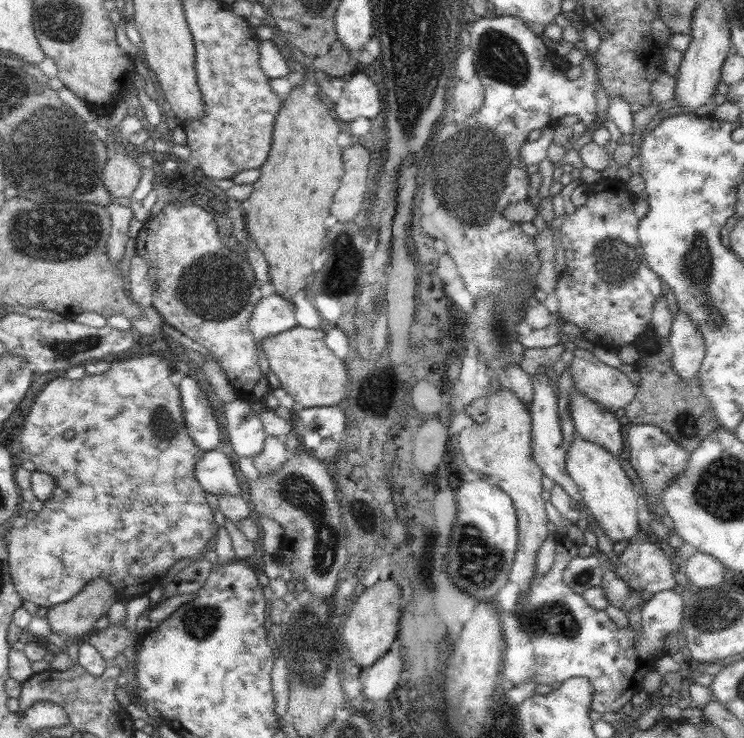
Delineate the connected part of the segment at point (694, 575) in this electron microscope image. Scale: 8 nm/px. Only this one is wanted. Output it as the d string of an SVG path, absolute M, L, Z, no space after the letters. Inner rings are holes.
M696 551L681 566L692 589L719 587L724 582L727 568L722 561L702 551Z

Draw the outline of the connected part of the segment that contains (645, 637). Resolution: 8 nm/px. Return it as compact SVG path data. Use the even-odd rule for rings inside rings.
M558 536L557 552L554 563L544 575L536 575L530 581L530 589L520 604L508 610L498 608L498 618L501 620L502 638L505 643L501 676L512 683L512 687L533 681L536 685L552 685L555 682L565 682L574 677L583 677L589 681L594 690L591 710L598 713L617 712L632 697L642 692L641 682L647 673L653 671L659 658L667 654L665 650L666 637L673 632L681 631L684 620L684 600L681 594L673 590L657 592L644 603L641 611L642 627L640 631L632 626L621 629L610 619L605 610L592 608L581 594L578 594L564 584L562 572L577 554L577 545L565 536Z

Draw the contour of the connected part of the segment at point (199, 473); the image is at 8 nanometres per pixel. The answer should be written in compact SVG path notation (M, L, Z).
M219 448L204 451L202 460L195 465L195 477L204 491L220 495L241 495L230 458Z

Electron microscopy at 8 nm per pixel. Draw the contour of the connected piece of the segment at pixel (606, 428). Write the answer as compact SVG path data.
M572 390L568 398L570 414L579 437L606 449L618 459L618 456L622 454L624 442L622 442L620 431L622 425L615 413L588 400L587 396L582 396L576 390Z

